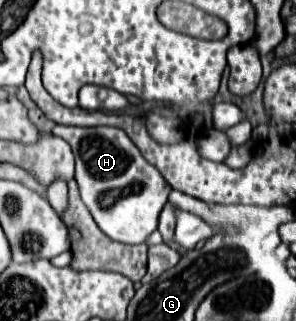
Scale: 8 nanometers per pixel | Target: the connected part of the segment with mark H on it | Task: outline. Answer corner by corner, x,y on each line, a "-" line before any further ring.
55,126
51,132
63,138
75,154
75,180
97,226
115,242
145,242
145,238
157,230
157,218
167,204
167,194
171,192
171,186
167,186
159,170
145,162
139,148
119,128

